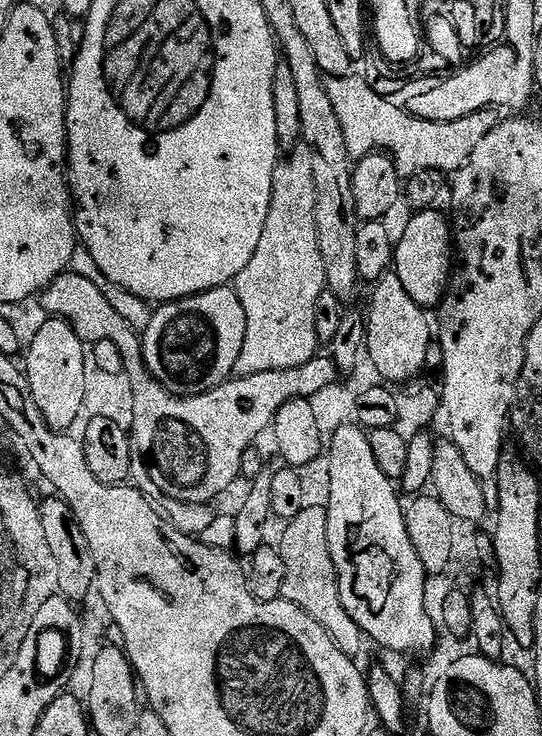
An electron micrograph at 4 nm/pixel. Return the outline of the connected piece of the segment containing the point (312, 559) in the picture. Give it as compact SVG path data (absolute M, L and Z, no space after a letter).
M305 506L284 527L284 536L278 547L286 576L283 579L281 597L298 605L328 631L343 653L357 657L364 643L364 635L357 623L346 614L337 586L337 572L330 558L328 540L328 512L325 507Z

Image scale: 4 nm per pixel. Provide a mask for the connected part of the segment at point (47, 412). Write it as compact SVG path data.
M48 318L39 325L31 344L27 345L28 364L26 375L30 382L30 394L42 410L42 418L56 432L67 433L76 419L81 419L86 389L86 368L83 366L83 350L86 347L65 322Z

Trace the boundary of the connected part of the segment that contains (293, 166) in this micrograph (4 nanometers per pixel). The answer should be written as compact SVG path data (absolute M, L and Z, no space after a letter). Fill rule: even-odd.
M296 150L281 159L274 170L272 201L266 214L266 226L254 258L246 270L238 274L234 287L242 306L246 310L246 342L242 342L242 354L238 354L235 375L253 376L259 372L290 370L310 362L317 355L318 341L314 330L314 306L326 291L322 254L318 250L316 233L316 187L312 173L312 161L304 150Z

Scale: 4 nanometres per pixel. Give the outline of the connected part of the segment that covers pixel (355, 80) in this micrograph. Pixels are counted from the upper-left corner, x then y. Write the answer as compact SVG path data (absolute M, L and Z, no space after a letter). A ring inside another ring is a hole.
M363 75L361 76L333 76L327 81L330 102L334 102L338 122L342 122L348 152L354 158L371 156L373 152L383 152L395 160L396 169L401 174L459 172L470 158L470 154L474 154L478 142L482 142L482 138L486 138L486 134L490 134L490 130L494 130L502 119L497 109L483 108L454 122L423 120L413 116L411 111L399 108L391 99L381 95Z

